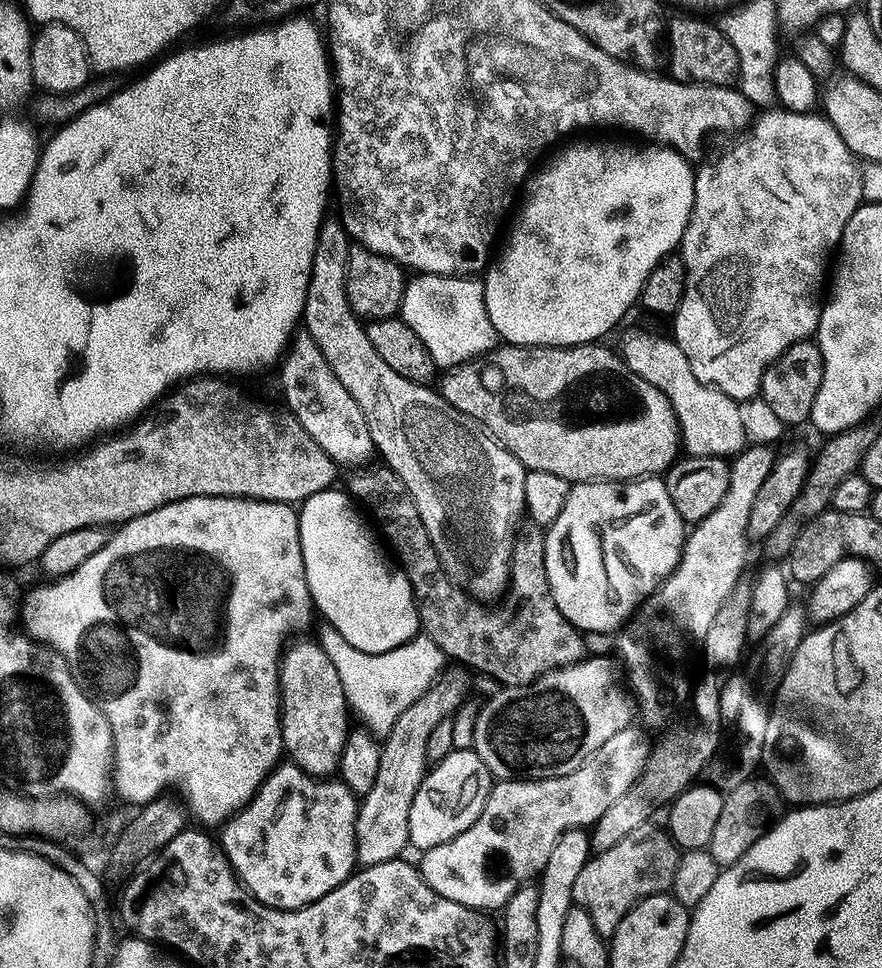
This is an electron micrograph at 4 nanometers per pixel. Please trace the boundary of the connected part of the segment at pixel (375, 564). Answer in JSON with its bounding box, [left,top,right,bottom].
[298,487,421,654]

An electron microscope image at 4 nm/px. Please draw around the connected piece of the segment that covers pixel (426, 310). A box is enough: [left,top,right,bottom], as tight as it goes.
[398,272,498,370]

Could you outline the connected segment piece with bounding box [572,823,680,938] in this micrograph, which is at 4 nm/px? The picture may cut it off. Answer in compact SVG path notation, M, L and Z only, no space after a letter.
M647 823L638 830L630 830L626 838L621 838L614 845L614 850L602 850L589 855L586 866L582 866L574 882L573 905L584 908L586 914L590 914L594 930L598 930L602 937L612 937L614 930L618 930L618 922L622 922L636 901L668 892L672 887L680 854L674 854L676 843L663 827L652 827L651 823Z

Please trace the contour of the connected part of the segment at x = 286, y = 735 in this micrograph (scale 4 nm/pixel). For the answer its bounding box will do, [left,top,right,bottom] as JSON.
[278,643,350,778]

